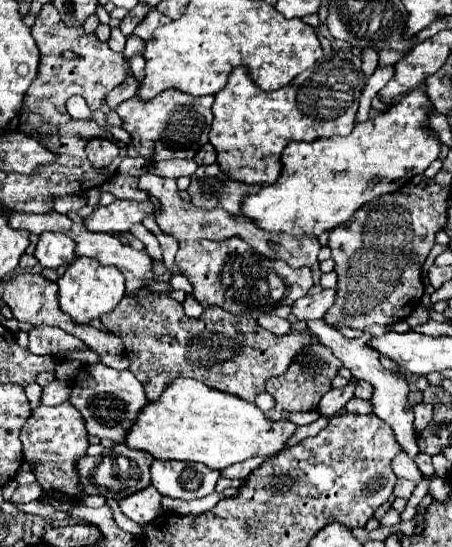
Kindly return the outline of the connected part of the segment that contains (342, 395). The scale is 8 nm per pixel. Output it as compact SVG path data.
M351 380L351 382L349 382L345 388L341 388L341 390L330 390L321 398L317 412L319 412L321 416L327 416L327 418L335 416L335 414L353 398L353 390L355 390L355 380Z

